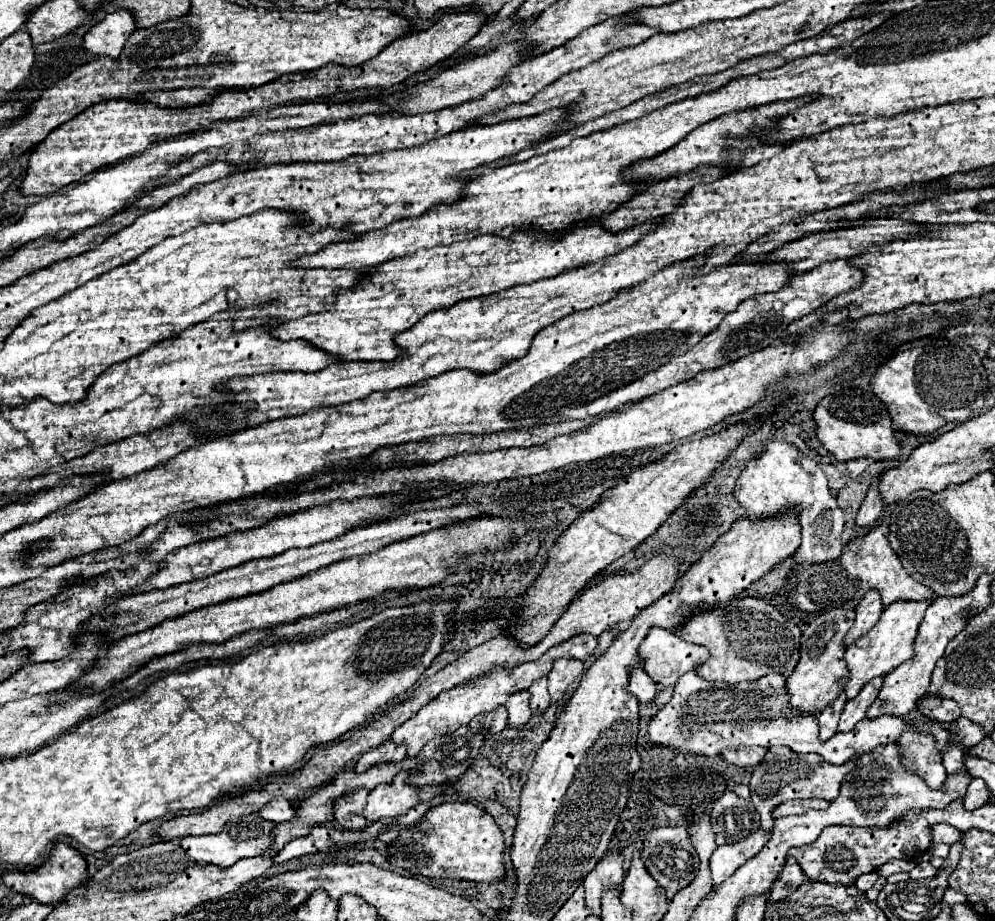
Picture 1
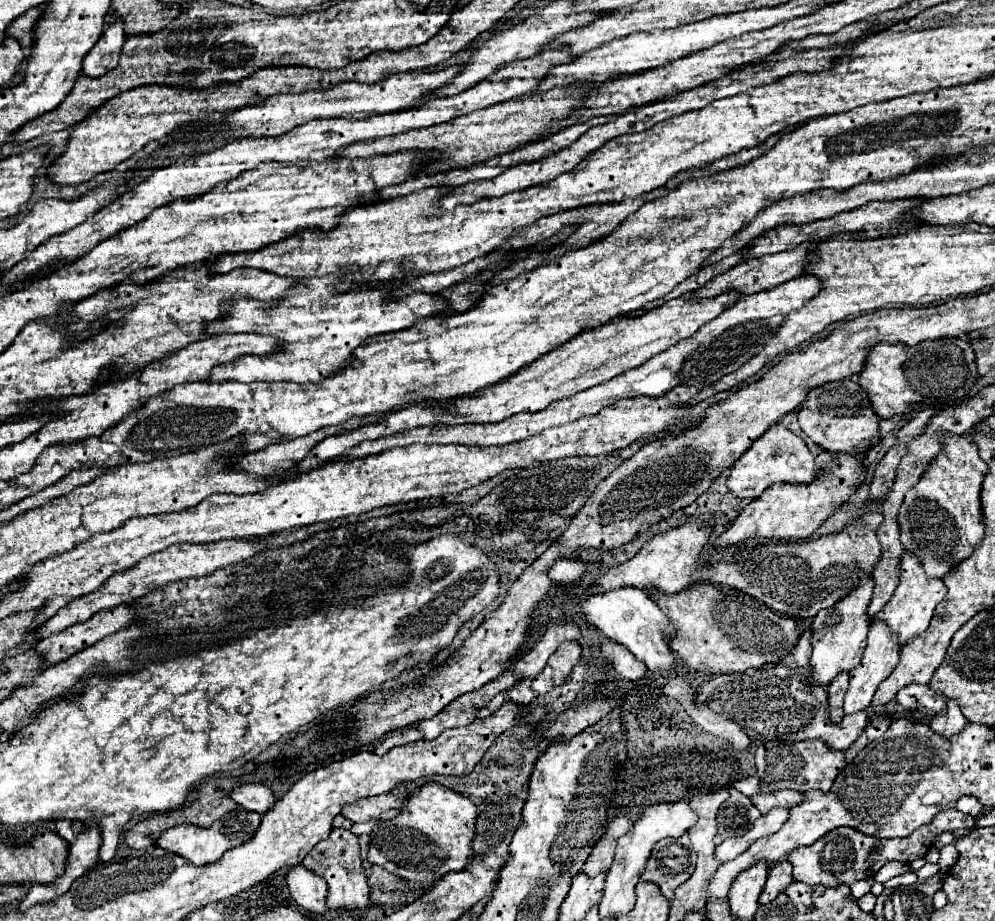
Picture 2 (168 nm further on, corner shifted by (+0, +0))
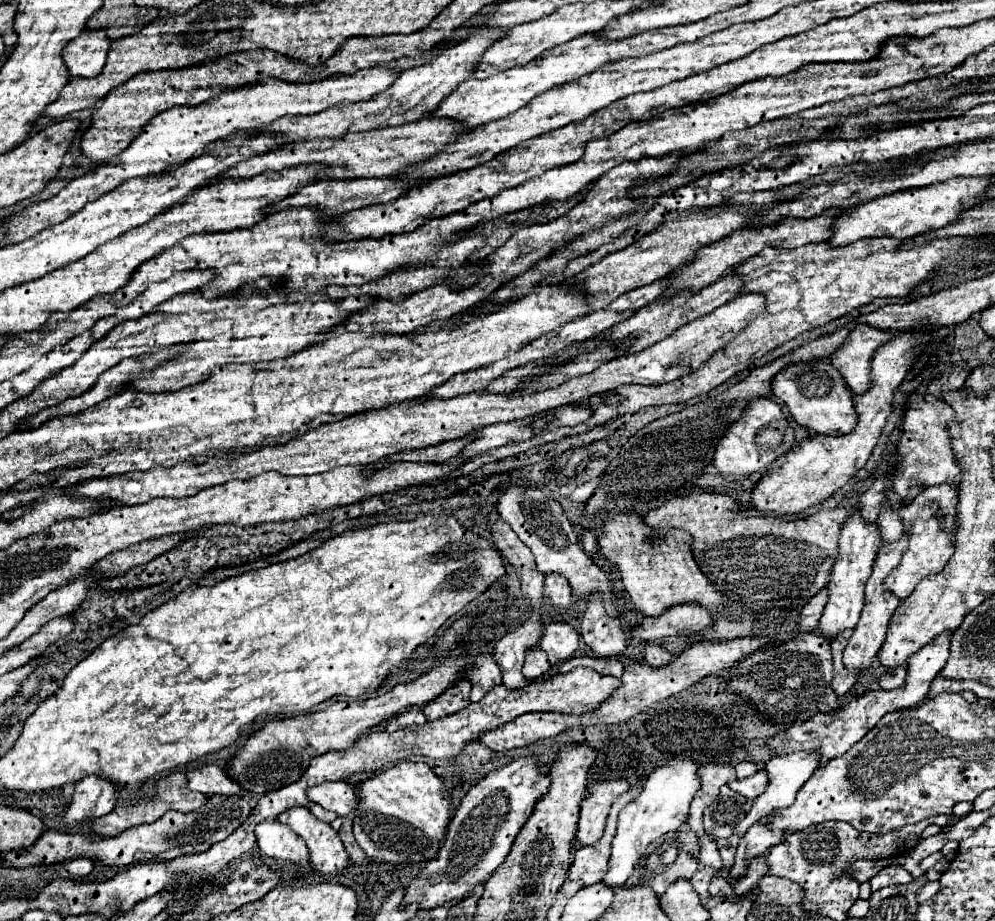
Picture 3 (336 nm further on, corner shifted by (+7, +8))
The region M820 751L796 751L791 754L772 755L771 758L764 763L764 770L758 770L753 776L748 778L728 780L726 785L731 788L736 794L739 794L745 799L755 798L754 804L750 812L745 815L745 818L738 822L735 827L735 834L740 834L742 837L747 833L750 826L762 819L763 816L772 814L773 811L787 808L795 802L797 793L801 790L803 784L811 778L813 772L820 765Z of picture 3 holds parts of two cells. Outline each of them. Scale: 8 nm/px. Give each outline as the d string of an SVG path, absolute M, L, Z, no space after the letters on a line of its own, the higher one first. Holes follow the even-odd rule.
M819 750L796 751L791 752L791 754L772 755L771 758L764 763L765 773L768 778L767 787L763 794L760 794L760 796L756 798L750 812L745 815L745 818L743 818L741 822L738 822L734 833L740 834L742 837L747 833L750 826L758 822L759 819L762 819L763 816L768 816L768 814L772 814L773 811L791 806L791 804L795 802L795 797L797 797L797 793L799 793L803 784L811 778L813 772L820 765L820 758Z
M758 770L753 776L748 778L728 780L726 785L731 788L736 794L739 794L745 799L757 798L763 794L767 787L768 778L764 770Z

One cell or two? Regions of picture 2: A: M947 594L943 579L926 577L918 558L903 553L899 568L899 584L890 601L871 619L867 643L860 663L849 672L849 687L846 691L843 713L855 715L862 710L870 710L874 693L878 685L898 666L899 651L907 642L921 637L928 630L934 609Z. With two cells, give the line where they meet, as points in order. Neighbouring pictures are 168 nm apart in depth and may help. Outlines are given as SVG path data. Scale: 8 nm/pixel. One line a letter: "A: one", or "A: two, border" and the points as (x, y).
A: two, border (874, 619), (880, 620), (886, 626), (900, 647)

